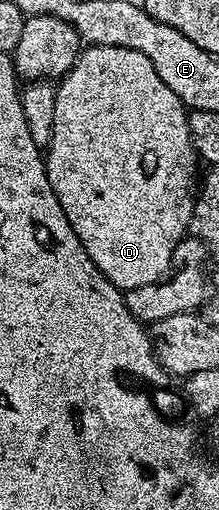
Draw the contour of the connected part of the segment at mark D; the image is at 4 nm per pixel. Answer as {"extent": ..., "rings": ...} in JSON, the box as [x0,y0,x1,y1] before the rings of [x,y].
{"extent":[19,45,199,293],"rings":[[[89,45],[82,50],[73,68],[56,86],[48,79],[35,79],[26,82],[20,88],[19,94],[27,129],[32,139],[35,140],[35,145],[42,149],[47,148],[44,160],[47,177],[51,181],[51,189],[55,189],[55,197],[59,197],[59,205],[63,205],[63,213],[67,213],[67,221],[71,229],[75,229],[75,237],[79,237],[83,249],[87,249],[87,257],[95,261],[99,273],[103,273],[103,277],[107,277],[107,281],[114,283],[123,293],[131,289],[139,289],[139,285],[151,285],[164,279],[174,266],[173,254],[176,253],[177,246],[180,245],[182,239],[186,238],[189,230],[195,200],[193,178],[197,175],[199,156],[189,132],[189,111],[185,104],[179,101],[179,97],[175,97],[175,93],[171,93],[171,89],[163,85],[163,77],[155,73],[155,65],[151,65],[151,61],[147,61],[147,57],[143,57],[143,53],[135,49]]]}

